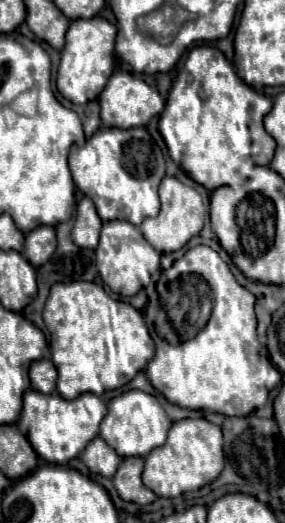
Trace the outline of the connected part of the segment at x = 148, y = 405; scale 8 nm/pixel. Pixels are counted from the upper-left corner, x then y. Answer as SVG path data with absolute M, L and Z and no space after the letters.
M128 390L110 400L108 414L106 414L104 422L100 424L100 436L122 458L126 458L126 456L144 458L150 450L154 450L166 442L166 434L168 434L170 426L172 426L170 418L166 416L164 408L160 406L160 402L154 396L150 396L142 390Z

